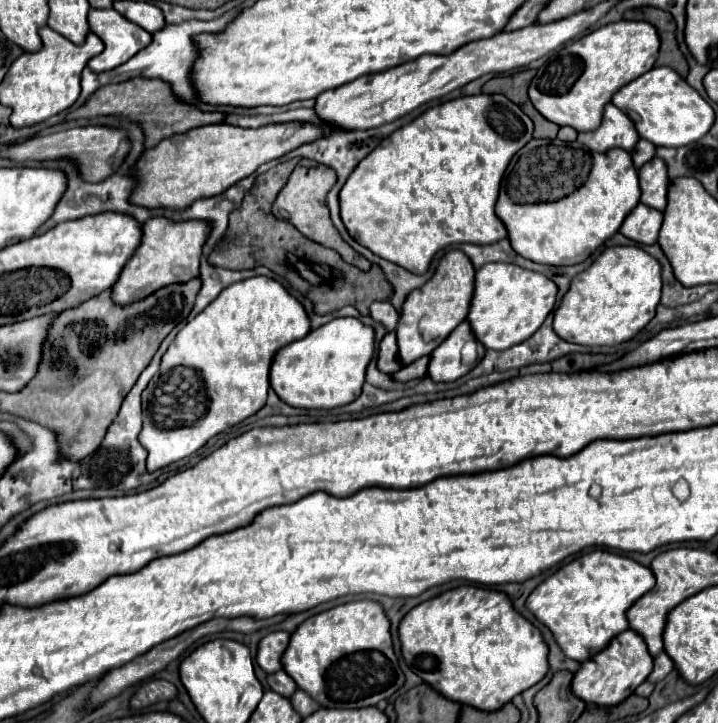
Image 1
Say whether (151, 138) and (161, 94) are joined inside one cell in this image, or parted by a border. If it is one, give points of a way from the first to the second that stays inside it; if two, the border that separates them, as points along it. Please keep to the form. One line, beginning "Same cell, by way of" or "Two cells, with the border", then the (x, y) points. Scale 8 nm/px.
Same cell, by way of (152, 116)

